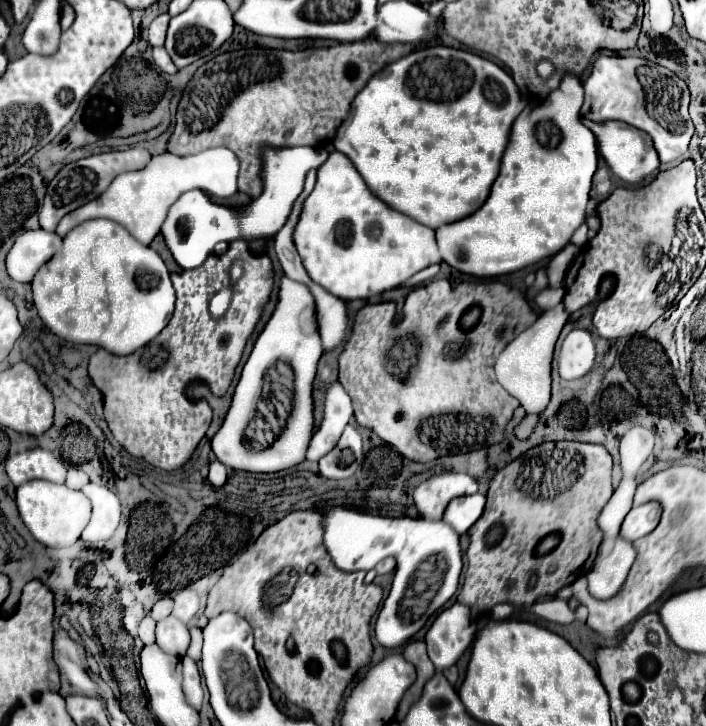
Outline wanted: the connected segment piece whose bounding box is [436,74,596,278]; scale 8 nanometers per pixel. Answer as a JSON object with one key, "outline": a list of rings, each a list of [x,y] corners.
{"outline":[[[566,74],[562,84],[548,94],[548,98],[532,108],[522,110],[514,120],[508,146],[502,156],[500,174],[492,184],[492,192],[484,206],[464,220],[440,226],[436,230],[438,248],[442,260],[452,268],[478,278],[500,276],[504,272],[516,272],[544,258],[558,254],[572,238],[572,234],[586,222],[586,204],[596,172],[596,138],[580,122],[580,108],[584,102],[584,88],[576,76]]]}

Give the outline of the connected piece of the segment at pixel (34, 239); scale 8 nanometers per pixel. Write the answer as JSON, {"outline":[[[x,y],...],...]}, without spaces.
{"outline":[[[24,230],[18,234],[6,256],[6,268],[12,280],[32,282],[34,274],[54,254],[54,234],[46,230]]]}

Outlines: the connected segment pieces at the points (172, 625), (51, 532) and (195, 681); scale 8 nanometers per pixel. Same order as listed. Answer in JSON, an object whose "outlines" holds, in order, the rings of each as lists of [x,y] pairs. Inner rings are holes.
{"outlines":[[[[168,616],[156,626],[156,644],[168,654],[184,656],[190,646],[190,632],[178,618]]],[[[32,480],[32,482],[18,486],[16,502],[18,502],[20,516],[26,524],[26,528],[30,530],[30,534],[40,544],[50,546],[50,548],[72,546],[80,538],[80,534],[86,528],[90,514],[92,514],[90,500],[82,492],[72,490],[64,484],[48,482],[48,480]]],[[[184,656],[182,664],[184,664],[184,694],[186,694],[186,700],[196,710],[200,710],[204,690],[202,690],[202,678],[200,678],[200,672],[198,672],[198,664],[190,656]]]]}

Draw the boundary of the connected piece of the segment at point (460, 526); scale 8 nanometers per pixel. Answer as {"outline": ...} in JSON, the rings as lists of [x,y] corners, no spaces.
{"outline":[[[482,494],[454,498],[444,512],[444,522],[448,522],[458,534],[466,534],[468,528],[482,516],[484,504],[486,498]]]}

